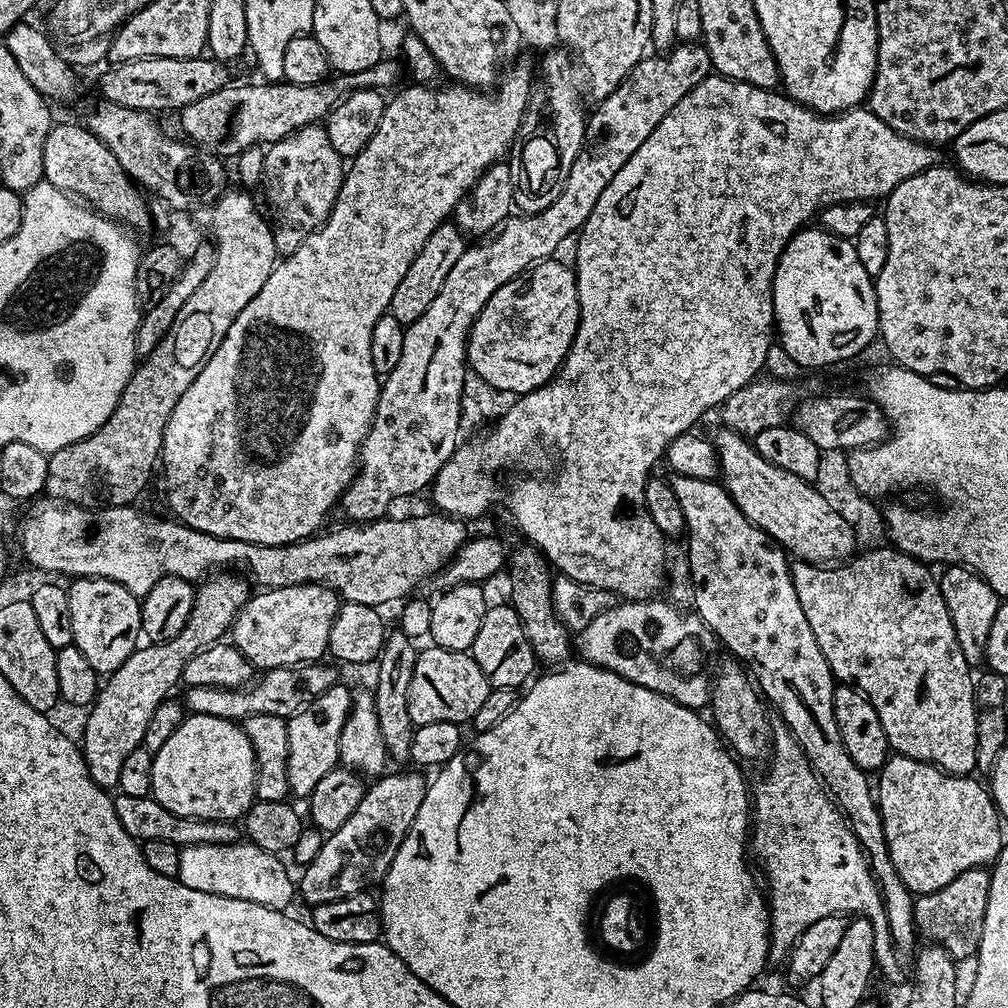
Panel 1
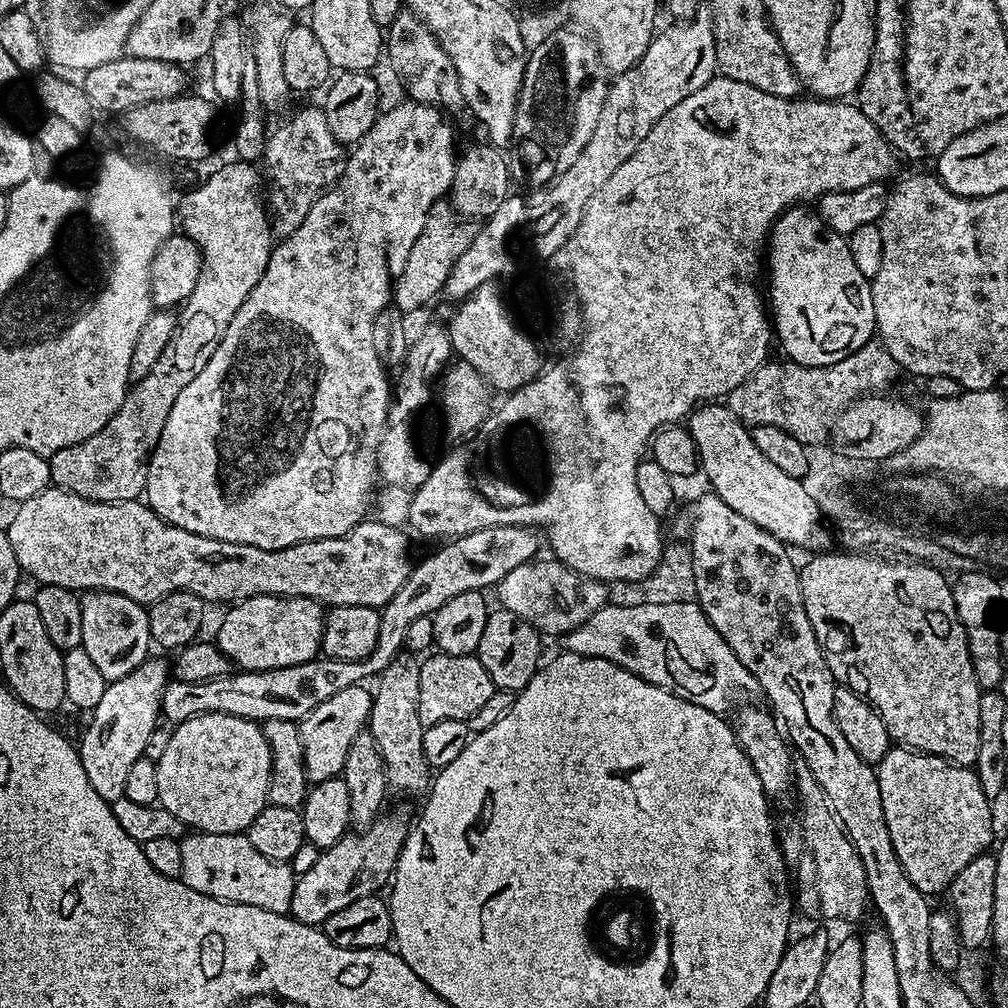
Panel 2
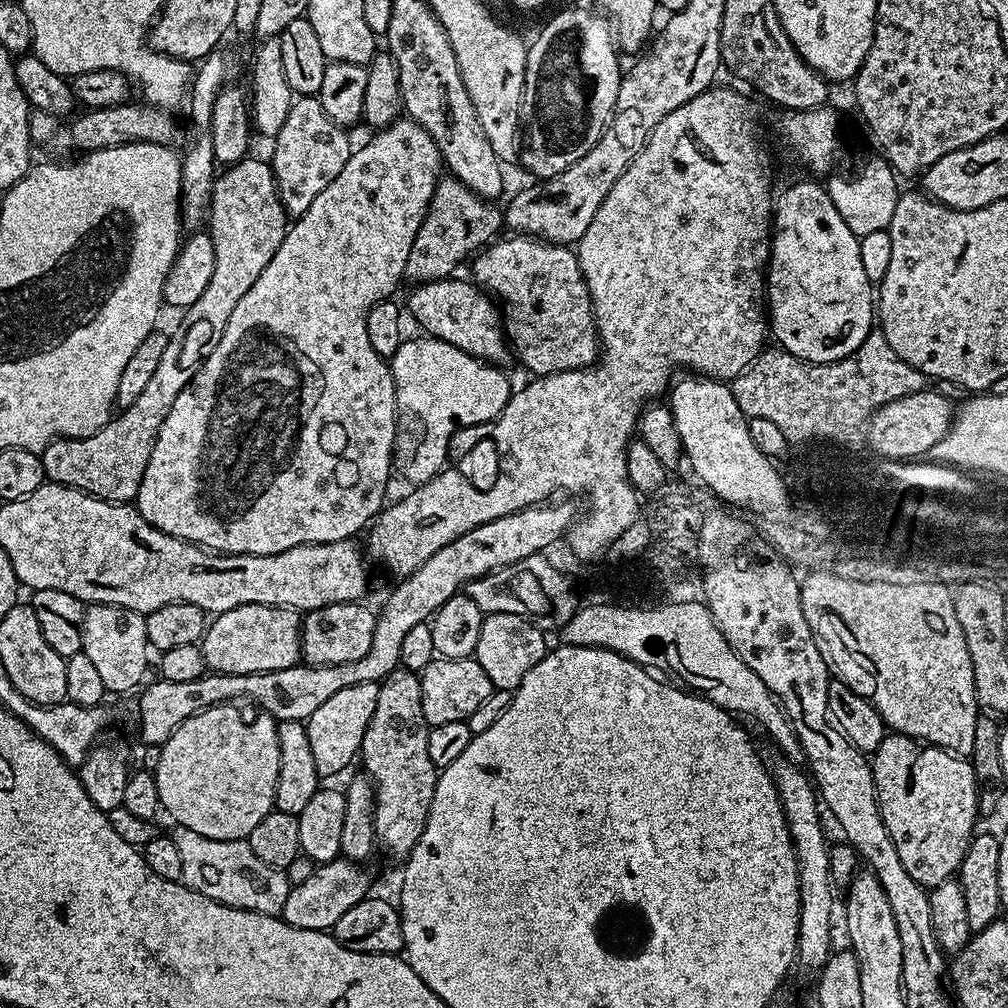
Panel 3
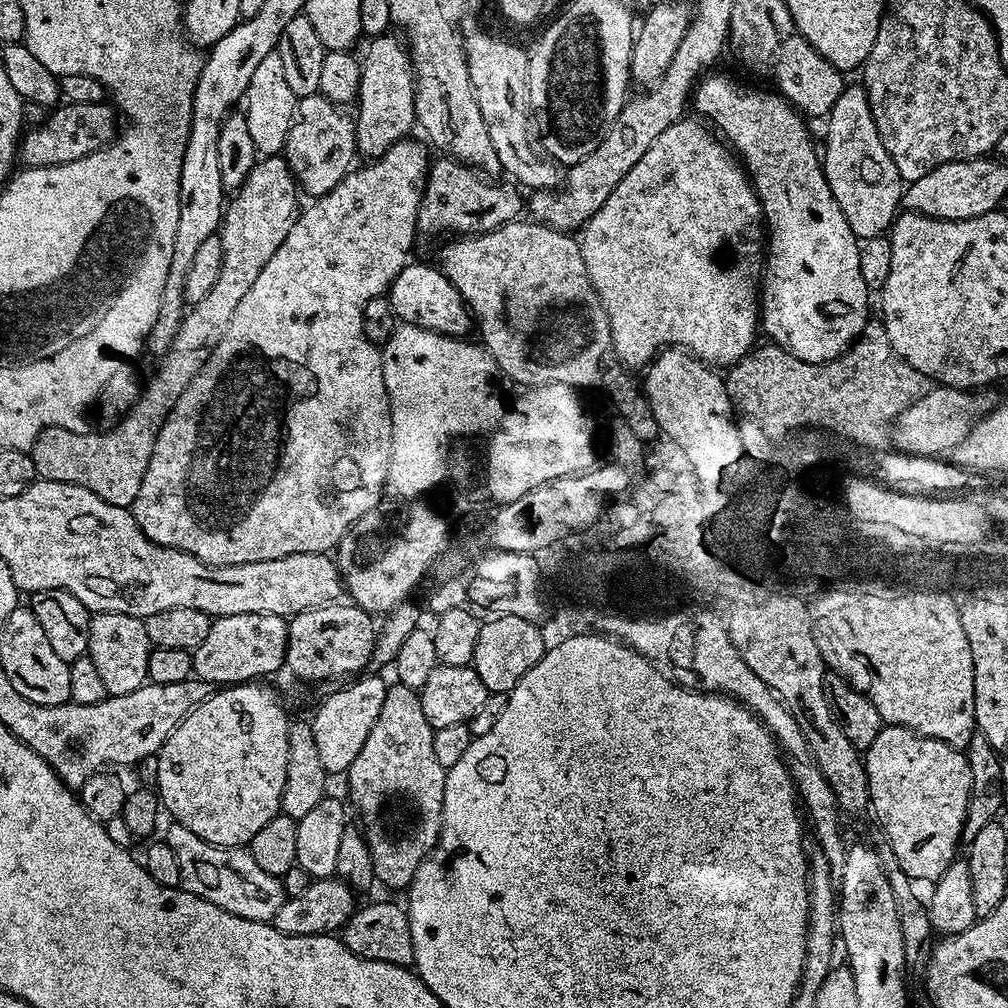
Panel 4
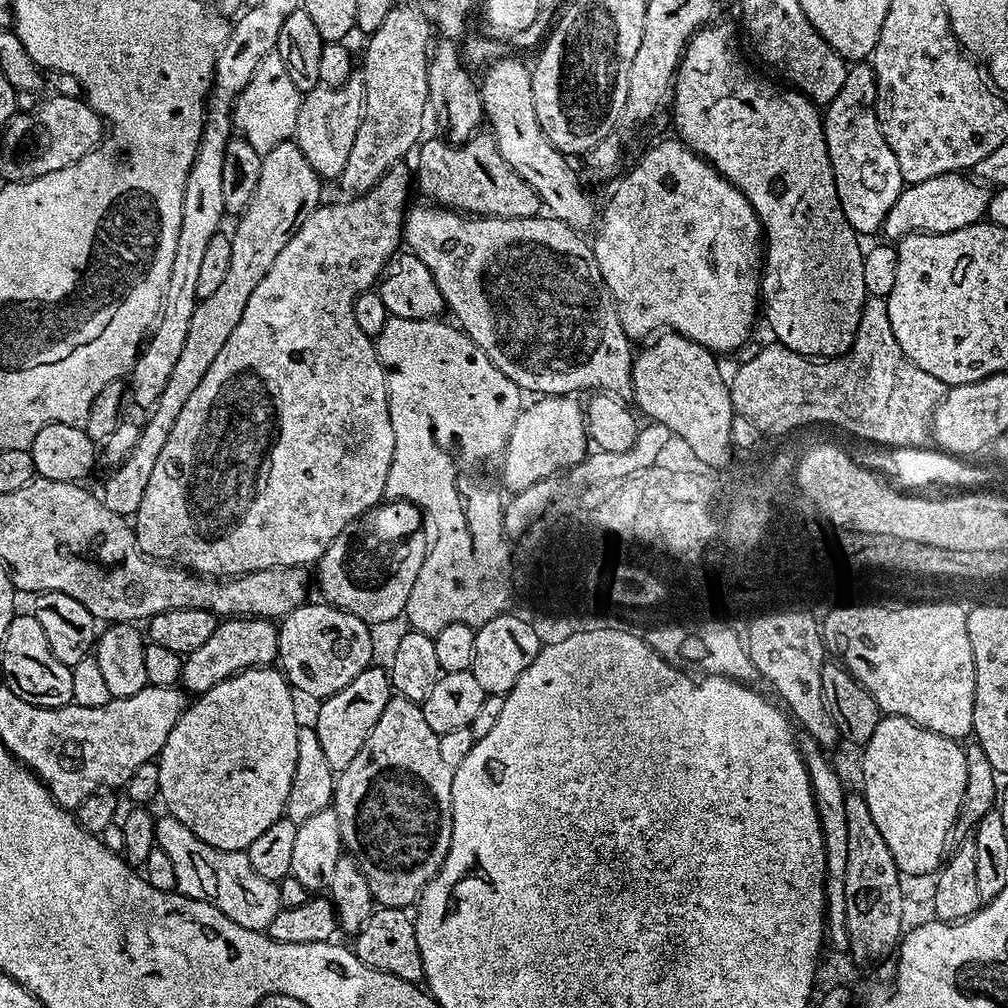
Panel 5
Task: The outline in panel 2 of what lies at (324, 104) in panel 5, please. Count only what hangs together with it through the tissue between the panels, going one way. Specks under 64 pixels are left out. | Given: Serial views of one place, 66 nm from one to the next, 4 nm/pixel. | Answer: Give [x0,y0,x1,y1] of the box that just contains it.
[262,107,346,234]

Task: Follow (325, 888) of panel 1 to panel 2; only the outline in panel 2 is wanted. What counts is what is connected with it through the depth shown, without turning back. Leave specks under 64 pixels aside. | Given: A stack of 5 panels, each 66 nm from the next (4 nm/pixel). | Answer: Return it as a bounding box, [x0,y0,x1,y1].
[292,811,410,926]

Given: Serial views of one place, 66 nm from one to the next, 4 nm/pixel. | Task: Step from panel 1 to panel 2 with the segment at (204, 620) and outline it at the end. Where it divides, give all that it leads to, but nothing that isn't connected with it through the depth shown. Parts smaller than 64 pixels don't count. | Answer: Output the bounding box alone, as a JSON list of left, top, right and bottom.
[78,654,169,802]

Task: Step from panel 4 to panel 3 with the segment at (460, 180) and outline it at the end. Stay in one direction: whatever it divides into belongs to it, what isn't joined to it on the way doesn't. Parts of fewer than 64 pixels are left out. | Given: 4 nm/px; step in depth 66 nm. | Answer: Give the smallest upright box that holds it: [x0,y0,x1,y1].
[407,174,504,282]

